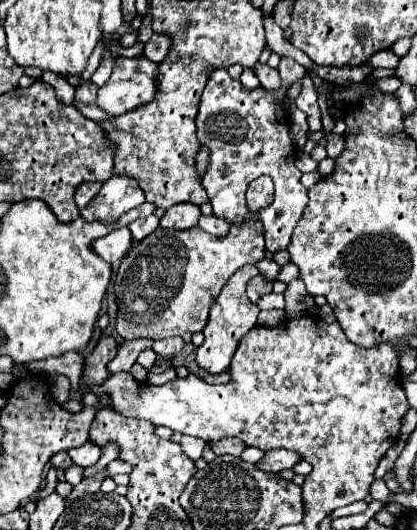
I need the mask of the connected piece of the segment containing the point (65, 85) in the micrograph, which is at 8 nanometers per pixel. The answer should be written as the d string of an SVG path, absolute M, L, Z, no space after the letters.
M46 71L46 73L42 75L42 81L54 87L56 97L58 97L60 103L70 105L70 103L74 101L74 91L76 91L76 89L74 89L62 75L52 75L52 71Z

